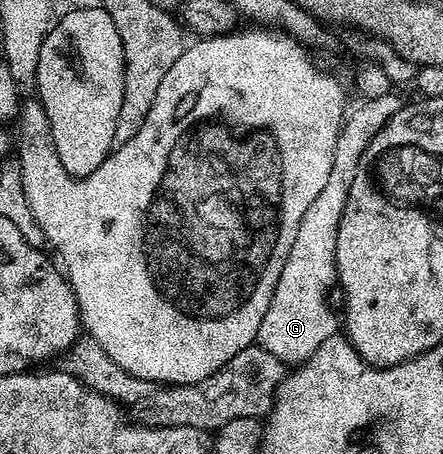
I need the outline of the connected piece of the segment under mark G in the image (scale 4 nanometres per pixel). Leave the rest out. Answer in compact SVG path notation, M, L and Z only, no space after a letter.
M389 93L387 95L374 95L365 98L364 103L360 103L356 108L347 112L345 121L340 126L338 133L338 145L334 145L334 165L330 169L330 177L326 177L326 185L322 193L318 193L318 198L310 204L310 209L302 213L302 221L298 225L298 233L294 237L294 245L286 248L288 256L282 265L282 273L278 277L278 285L274 289L274 297L270 297L270 309L266 309L266 317L262 317L262 325L258 329L256 338L259 346L265 347L270 353L283 360L286 365L299 365L305 359L309 359L326 341L330 334L328 328L328 275L330 279L330 241L335 241L338 237L338 227L342 221L342 215L346 209L346 199L350 193L350 187L354 181L354 175L358 173L358 165L362 161L362 153L374 141L374 137L398 113L398 109L403 107L405 96Z

